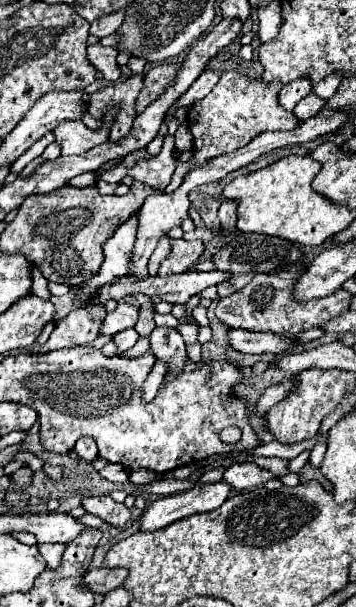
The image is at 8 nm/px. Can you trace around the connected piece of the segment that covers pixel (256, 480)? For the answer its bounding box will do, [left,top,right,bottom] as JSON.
[222,463,272,491]

